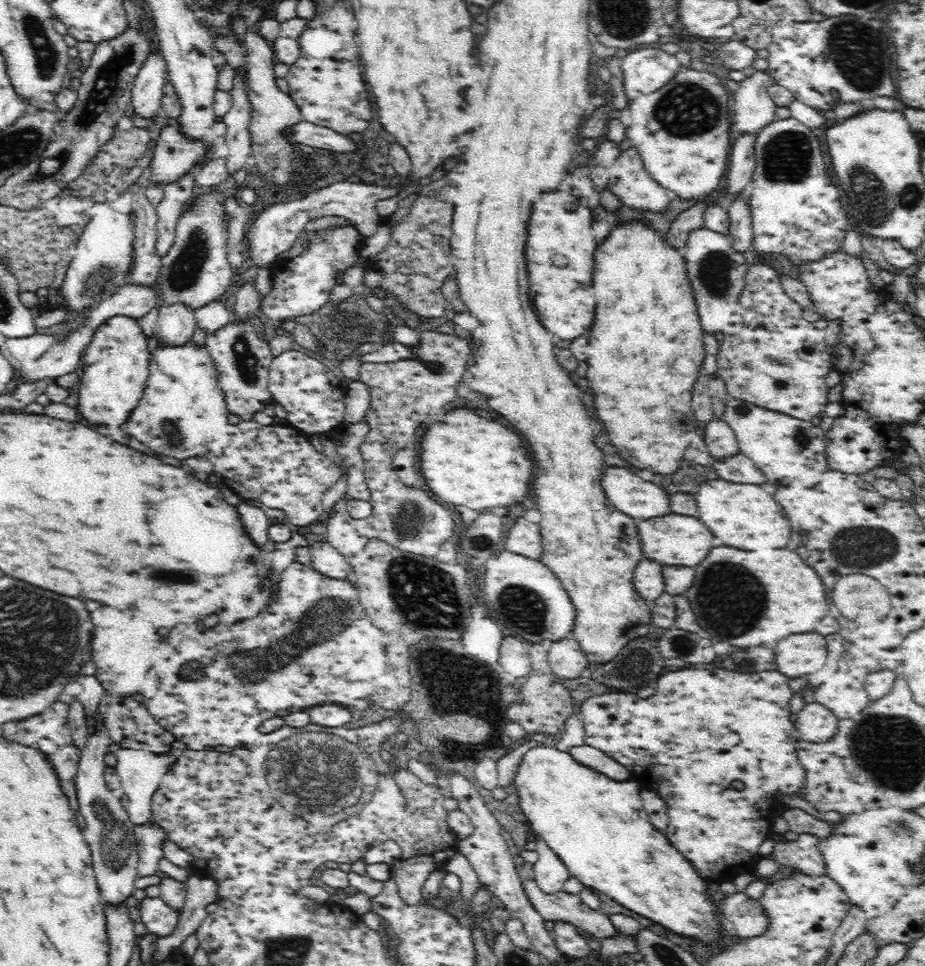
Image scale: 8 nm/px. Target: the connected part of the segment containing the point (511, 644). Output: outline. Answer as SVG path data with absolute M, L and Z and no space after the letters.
M504 636L502 638L502 644L498 648L498 662L502 669L510 674L512 678L524 676L529 672L530 658L527 643L520 638L514 636Z

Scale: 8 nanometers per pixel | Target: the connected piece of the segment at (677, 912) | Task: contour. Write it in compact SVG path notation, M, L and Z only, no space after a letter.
M536 742L520 754L510 776L510 788L514 790L516 806L526 816L529 828L560 859L570 877L576 878L584 887L604 892L620 905L652 918L672 932L700 934L698 938L704 940L704 946L710 944L712 937L721 936L719 930L711 930L715 925L709 912L712 910L712 893L704 887L709 879L698 876L681 854L669 845L668 838L650 824L637 784L612 780L596 768L579 762L569 752L554 748L554 744Z

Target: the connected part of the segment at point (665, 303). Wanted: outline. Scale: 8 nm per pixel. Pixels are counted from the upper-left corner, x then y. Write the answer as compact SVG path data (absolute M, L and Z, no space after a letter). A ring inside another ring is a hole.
M630 221L622 223L616 228L612 228L610 234L604 239L602 244L597 245L593 250L594 262L598 266L596 274L592 274L592 292L594 292L594 298L596 298L596 304L594 304L594 318L592 318L592 324L588 328L588 346L586 346L586 356L584 356L584 364L586 364L586 370L584 370L584 378L586 378L586 384L588 388L592 390L592 404L594 404L594 414L596 418L600 420L602 424L602 430L604 434L608 436L610 444L616 446L620 452L622 452L622 458L626 460L632 460L632 464L628 464L635 469L643 469L650 474L660 474L660 476L670 476L676 472L676 468L680 466L681 458L684 458L684 452L686 448L704 448L708 450L704 438L702 438L702 424L708 422L708 420L698 420L692 412L692 386L696 383L694 378L698 376L696 374L696 368L700 366L700 358L703 355L703 344L701 332L702 328L699 325L698 317L696 316L695 304L693 296L690 290L690 283L688 283L688 277L686 277L686 271L684 270L684 263L682 257L679 255L678 250L672 246L669 246L662 237L658 236L650 226L640 221ZM682 414L692 414L692 418L696 418L696 430L692 430L692 434L688 434L688 442L682 438L686 432L680 432L676 428L672 428L672 422L674 420L684 420Z

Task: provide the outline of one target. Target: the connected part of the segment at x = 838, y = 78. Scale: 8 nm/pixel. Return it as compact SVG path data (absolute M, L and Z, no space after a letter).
M846 14L818 22L776 22L770 32L770 44L766 48L768 56L764 61L768 67L769 78L789 90L794 99L802 101L818 112L830 112L838 104L858 104L862 100L872 100L878 96L894 98L896 90L890 76L892 52L894 48L888 40L888 32L882 22Z

